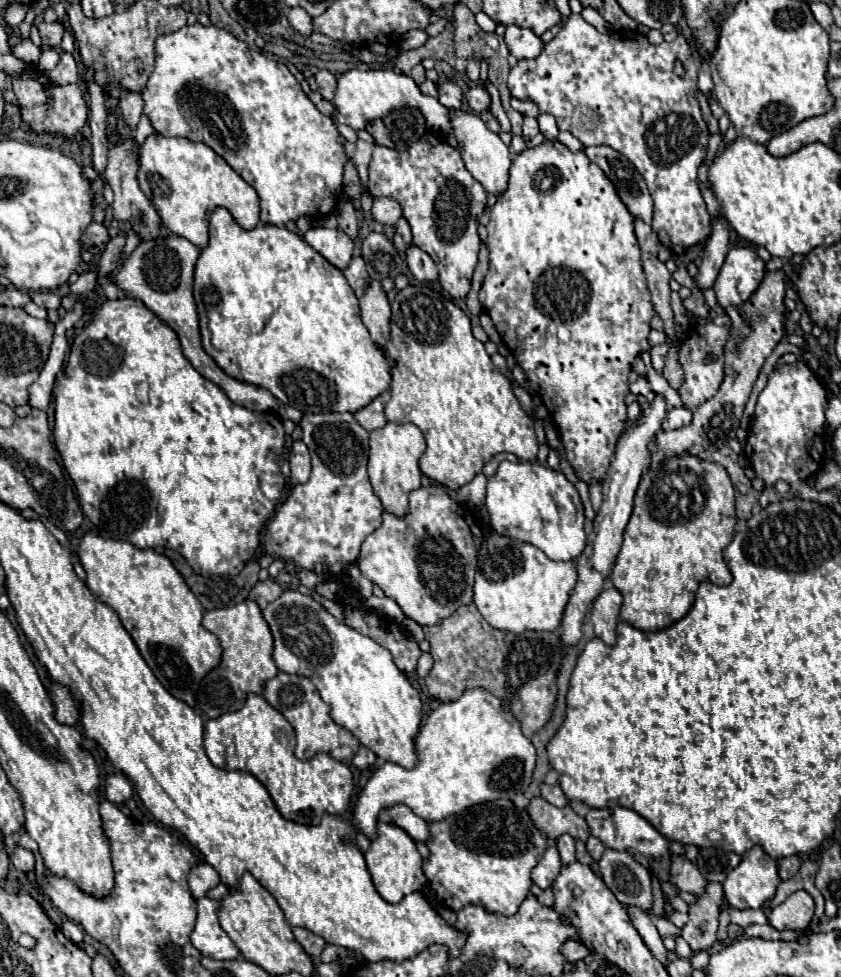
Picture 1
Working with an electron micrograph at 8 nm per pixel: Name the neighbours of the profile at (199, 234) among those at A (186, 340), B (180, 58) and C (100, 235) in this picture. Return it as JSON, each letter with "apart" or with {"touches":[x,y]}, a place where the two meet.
{"A":{"touches":[187,240]},"B":{"touches":[225,162]},"C":"apart"}

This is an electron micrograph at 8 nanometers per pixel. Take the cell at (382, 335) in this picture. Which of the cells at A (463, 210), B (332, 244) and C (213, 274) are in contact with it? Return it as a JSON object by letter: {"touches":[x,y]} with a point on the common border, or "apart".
{"A":"apart","B":"apart","C":{"touches":[367,328]}}

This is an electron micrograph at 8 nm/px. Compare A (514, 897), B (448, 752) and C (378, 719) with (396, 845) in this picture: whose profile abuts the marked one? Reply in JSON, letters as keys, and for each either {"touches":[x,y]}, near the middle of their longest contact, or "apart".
{"A":{"touches":[424,874]},"B":{"touches":[376,833]},"C":"apart"}

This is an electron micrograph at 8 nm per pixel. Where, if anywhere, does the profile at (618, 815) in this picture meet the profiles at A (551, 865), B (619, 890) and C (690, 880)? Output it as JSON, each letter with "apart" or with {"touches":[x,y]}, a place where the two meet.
{"A":"apart","B":{"touches":[631,856]},"C":{"touches":[670,864]}}

